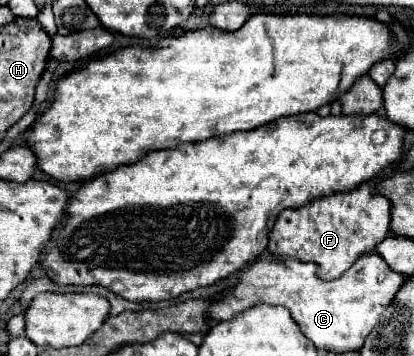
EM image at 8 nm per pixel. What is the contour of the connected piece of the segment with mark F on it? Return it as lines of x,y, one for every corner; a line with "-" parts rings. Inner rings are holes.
363,183
353,191
315,199
301,209
283,211
269,235
269,251
279,257
297,257
319,265
319,277
331,281
343,275
361,255
373,253
375,245
389,233
391,203
375,195
375,183
-
341,195
341,197
339,197

